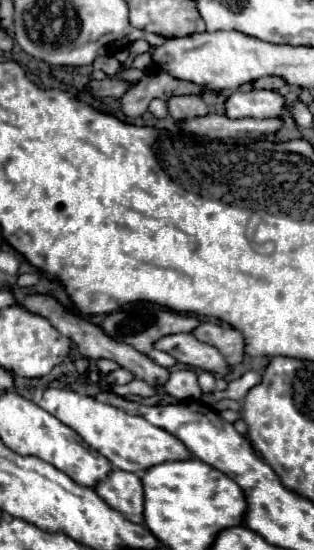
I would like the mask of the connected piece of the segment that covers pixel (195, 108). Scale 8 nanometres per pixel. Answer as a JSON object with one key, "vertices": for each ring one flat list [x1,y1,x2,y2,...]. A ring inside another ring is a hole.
{"vertices":[[193,94,193,96,173,96,171,100,167,100,167,108,169,108,169,116,173,116,175,120,197,118,197,116,207,114,207,106,201,100,201,96,197,96,197,94]]}

